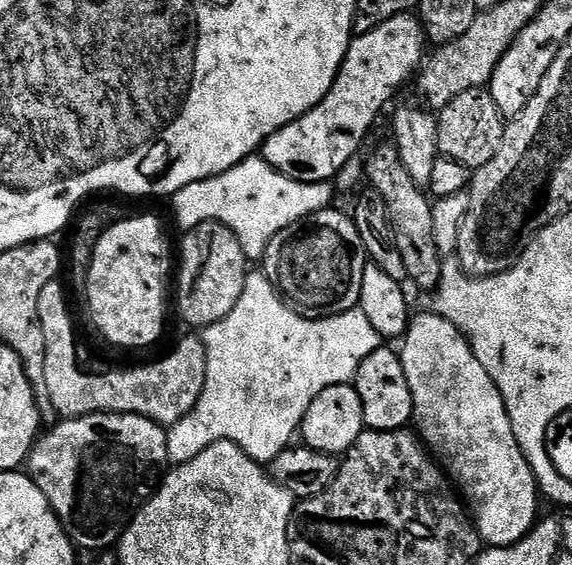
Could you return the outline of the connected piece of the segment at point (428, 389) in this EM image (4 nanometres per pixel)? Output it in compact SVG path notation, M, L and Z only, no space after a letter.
M432 312L421 314L418 318L416 315L410 321L409 329L400 343L399 353L413 397L413 422L416 433L435 455L436 461L471 507L471 517L482 543L490 547L513 546L526 538L539 521L537 477L533 475L533 469L527 464L515 440L515 432L511 428L511 420L503 404L503 396L495 380L487 376L487 368L479 364L479 360L473 355L473 349L469 347L469 342L458 332L455 324Z

